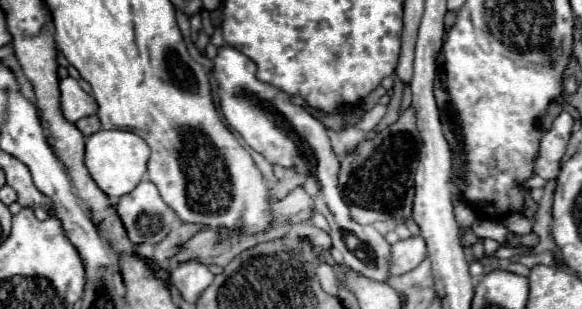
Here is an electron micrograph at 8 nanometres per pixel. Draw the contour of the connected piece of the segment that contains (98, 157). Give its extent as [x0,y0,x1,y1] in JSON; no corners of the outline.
[85,129,149,197]

